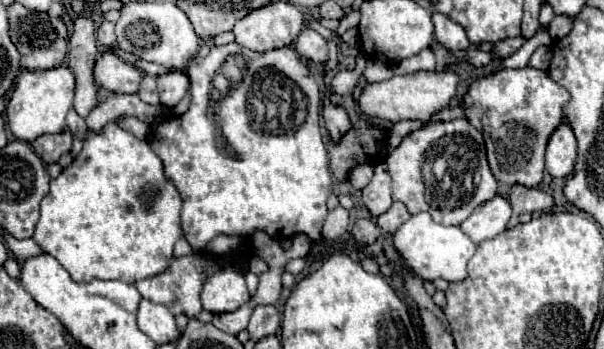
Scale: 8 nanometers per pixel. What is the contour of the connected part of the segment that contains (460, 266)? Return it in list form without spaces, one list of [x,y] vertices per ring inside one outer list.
[[[429,212],[413,214],[405,224],[393,234],[393,244],[405,264],[423,280],[443,278],[447,282],[459,282],[467,278],[467,262],[475,254],[475,244],[459,226],[443,226],[433,222]]]

